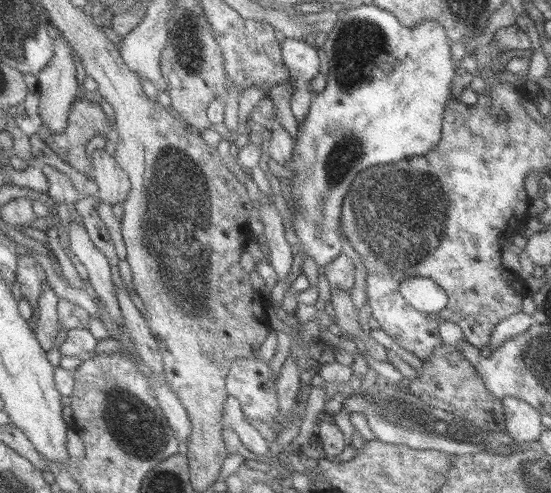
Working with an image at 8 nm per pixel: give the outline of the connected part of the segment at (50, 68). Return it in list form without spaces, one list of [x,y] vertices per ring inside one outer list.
[[[63,38],[52,39],[52,57],[48,65],[44,66],[36,74],[37,88],[39,92],[38,114],[41,125],[44,125],[53,135],[62,133],[65,128],[66,112],[71,108],[73,102],[77,101],[77,81],[75,71],[75,61],[71,55],[71,49],[64,43]]]

